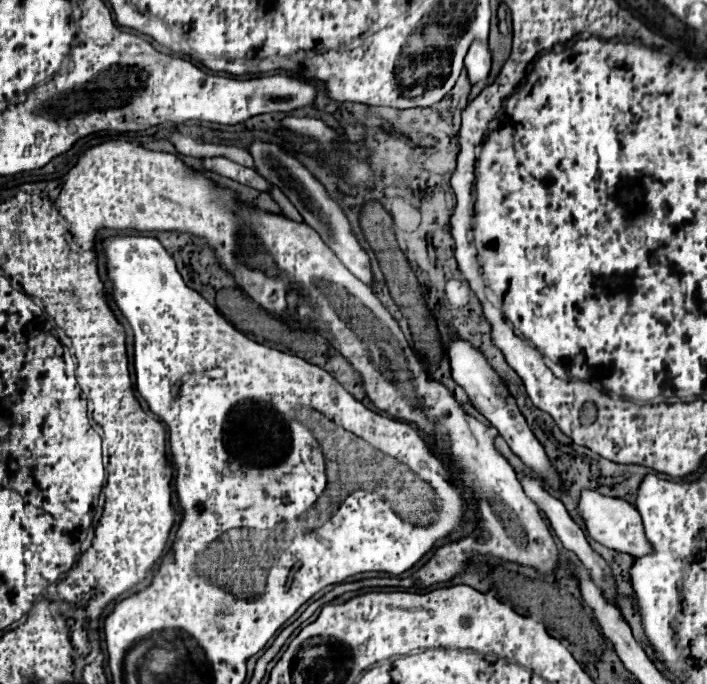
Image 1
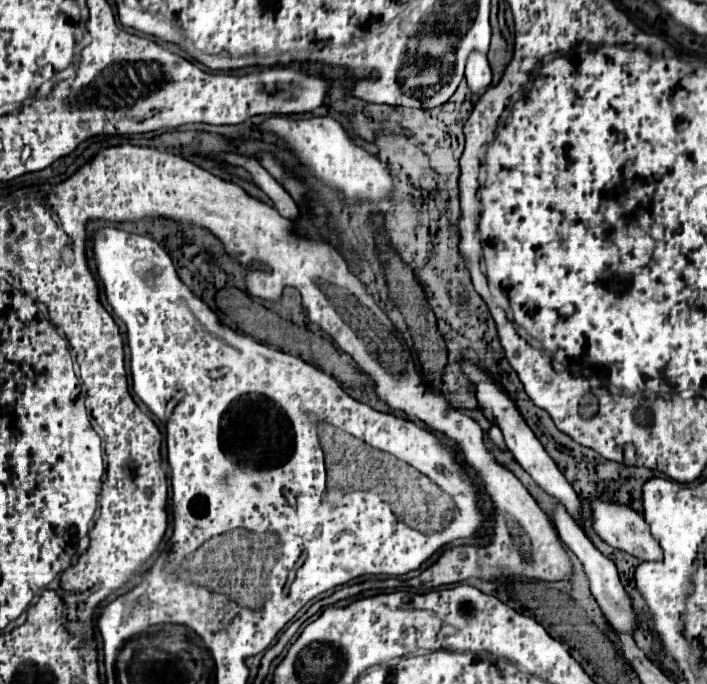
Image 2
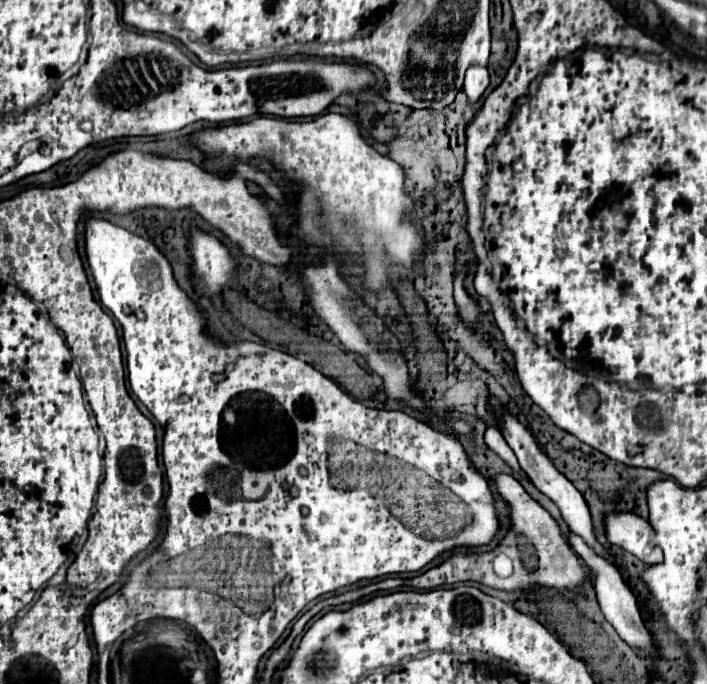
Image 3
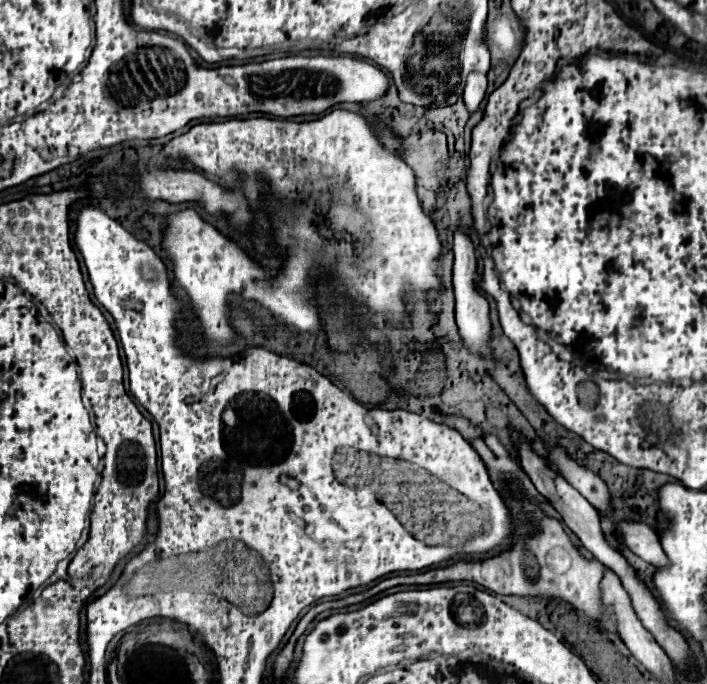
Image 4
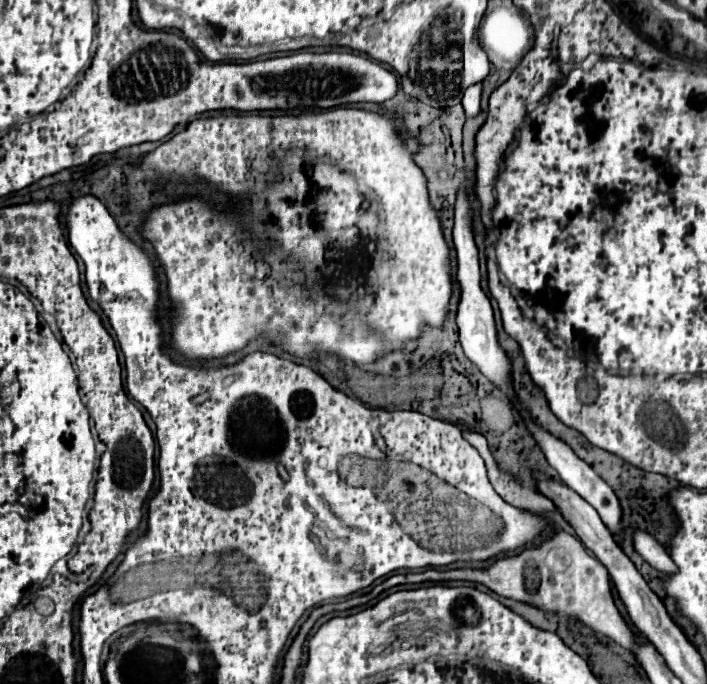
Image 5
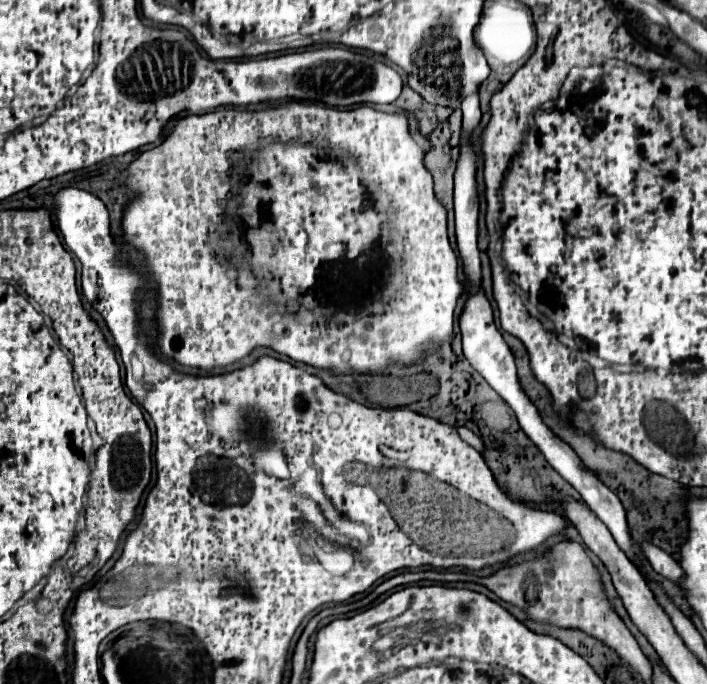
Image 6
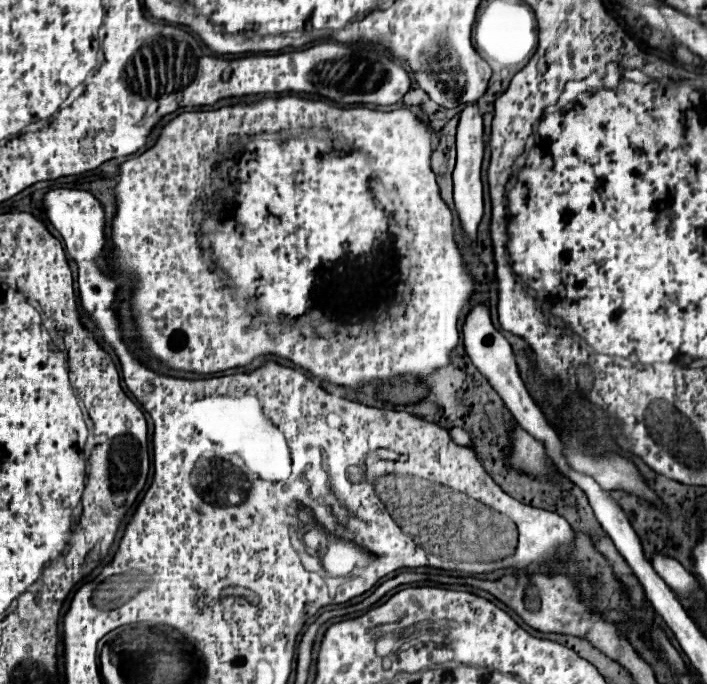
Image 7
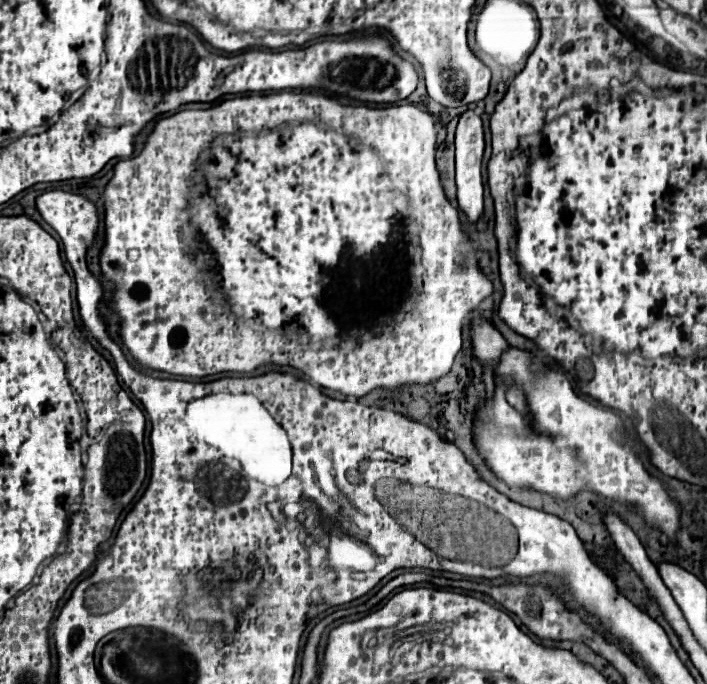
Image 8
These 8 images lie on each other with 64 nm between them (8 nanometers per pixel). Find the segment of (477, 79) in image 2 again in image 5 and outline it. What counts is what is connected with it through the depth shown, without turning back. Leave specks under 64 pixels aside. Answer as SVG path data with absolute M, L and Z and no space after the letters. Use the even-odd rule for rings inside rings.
M482 82L472 84L472 88L468 88L464 92L462 106L464 106L464 112L466 112L468 118L472 118L472 116L476 116L480 112L480 96L482 96Z

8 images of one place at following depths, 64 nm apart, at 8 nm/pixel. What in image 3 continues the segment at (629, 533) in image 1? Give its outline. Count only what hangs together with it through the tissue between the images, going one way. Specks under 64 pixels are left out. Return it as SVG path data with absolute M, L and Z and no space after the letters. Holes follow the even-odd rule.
M604 512L604 536L646 564L662 562L662 548L652 540L652 526L632 512Z

